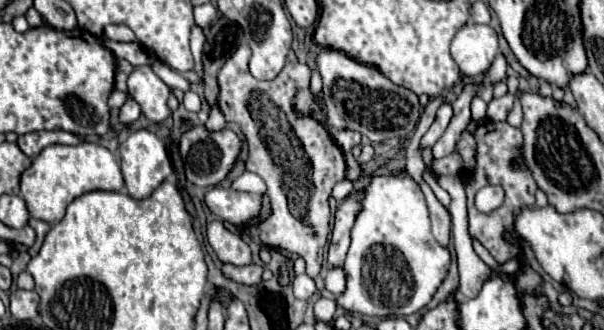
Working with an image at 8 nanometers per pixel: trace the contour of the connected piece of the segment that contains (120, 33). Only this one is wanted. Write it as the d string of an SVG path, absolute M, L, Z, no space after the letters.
M111 24L105 28L105 38L109 40L117 40L117 42L133 42L135 34L131 32L129 26L121 26L121 24Z

